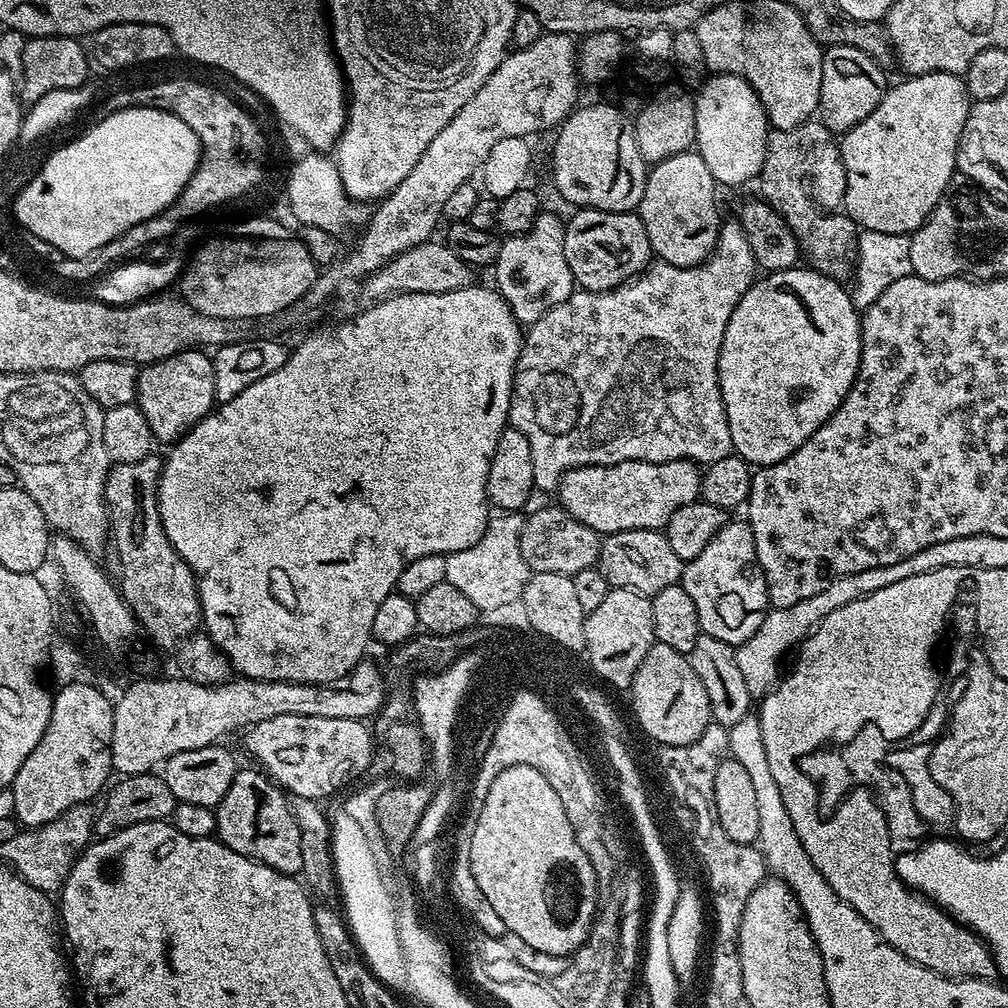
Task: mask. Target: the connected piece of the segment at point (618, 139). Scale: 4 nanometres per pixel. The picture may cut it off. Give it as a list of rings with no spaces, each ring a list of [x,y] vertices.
[[[603,102],[597,104],[588,104],[577,107],[572,113],[568,115],[568,119],[560,125],[558,131],[555,133],[556,145],[552,148],[552,168],[556,171],[556,188],[569,200],[570,203],[576,204],[572,206],[579,206],[580,208],[596,208],[600,212],[630,212],[639,209],[640,199],[644,196],[644,184],[648,180],[649,169],[646,167],[646,162],[642,158],[642,154],[638,150],[638,142],[636,141],[636,130],[631,119],[628,120],[620,113],[619,107]]]

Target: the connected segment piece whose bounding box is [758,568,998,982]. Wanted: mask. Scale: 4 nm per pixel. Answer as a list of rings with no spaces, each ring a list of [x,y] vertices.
[[[935,568],[933,572],[923,572],[902,578],[890,586],[882,586],[882,590],[874,590],[869,596],[858,598],[846,606],[838,606],[834,614],[826,614],[820,627],[799,645],[800,657],[796,660],[796,673],[785,675],[759,701],[758,719],[762,730],[762,746],[766,746],[766,760],[770,762],[770,774],[774,774],[774,782],[778,786],[778,794],[782,794],[782,802],[786,806],[786,814],[790,814],[790,822],[794,822],[794,830],[806,850],[810,854],[810,862],[830,882],[830,886],[838,894],[840,900],[847,902],[851,908],[858,910],[870,926],[894,950],[910,958],[918,966],[929,968],[948,980],[986,980],[997,979],[996,961],[992,958],[987,944],[974,938],[969,931],[944,919],[939,904],[933,904],[926,896],[912,891],[901,882],[896,875],[894,859],[894,841],[888,827],[880,802],[867,787],[861,786],[846,800],[844,806],[830,806],[826,802],[826,790],[822,788],[820,772],[812,772],[812,756],[821,762],[832,762],[832,754],[844,754],[848,748],[840,748],[864,720],[876,720],[880,728],[890,736],[897,736],[902,729],[900,722],[900,663],[909,660],[916,664],[916,676],[923,680],[921,692],[908,692],[904,696],[904,704],[913,708],[910,712],[912,720],[922,715],[922,708],[928,701],[928,692],[933,683],[932,671],[928,666],[928,643],[932,641],[932,632],[936,632],[936,624],[942,614],[942,592],[944,592],[944,572]]]

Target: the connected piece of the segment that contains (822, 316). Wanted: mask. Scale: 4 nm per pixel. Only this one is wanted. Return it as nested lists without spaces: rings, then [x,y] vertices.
[[[808,266],[787,268],[784,272],[769,272],[761,275],[746,290],[744,297],[738,302],[734,314],[730,314],[730,322],[726,326],[726,334],[722,338],[722,350],[718,358],[718,374],[720,375],[720,393],[726,410],[726,422],[730,426],[730,438],[735,455],[741,456],[749,466],[767,466],[777,464],[786,459],[794,450],[801,448],[816,431],[825,424],[836,407],[846,398],[846,394],[856,381],[856,372],[860,368],[860,321],[861,313],[852,304],[849,289],[839,280],[831,280],[828,276]]]

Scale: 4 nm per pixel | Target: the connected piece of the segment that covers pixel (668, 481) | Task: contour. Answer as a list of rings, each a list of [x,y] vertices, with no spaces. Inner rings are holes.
[[[627,460],[621,464],[591,464],[589,468],[569,468],[560,479],[558,504],[575,520],[601,534],[647,528],[660,530],[670,522],[674,510],[682,510],[682,506],[694,504],[700,500],[701,477],[701,469],[694,460],[675,460],[661,464]]]

